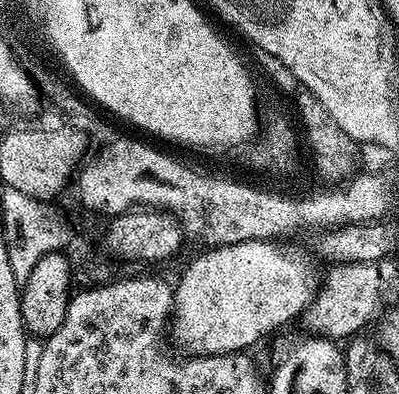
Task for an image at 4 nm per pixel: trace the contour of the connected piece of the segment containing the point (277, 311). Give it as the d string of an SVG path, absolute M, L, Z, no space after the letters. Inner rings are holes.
M248 239L247 241L239 241L231 245L213 245L207 249L198 259L193 259L189 263L189 268L181 275L181 280L176 280L175 290L173 293L173 313L171 316L171 335L173 331L173 339L182 347L182 352L192 353L195 355L231 355L234 353L245 353L256 345L260 339L268 337L272 331L277 331L280 327L285 327L289 322L300 320L305 310L311 305L311 301L317 295L319 286L319 271L317 275L318 260L312 254L308 255L305 251L284 251L282 244L277 241L268 239Z

